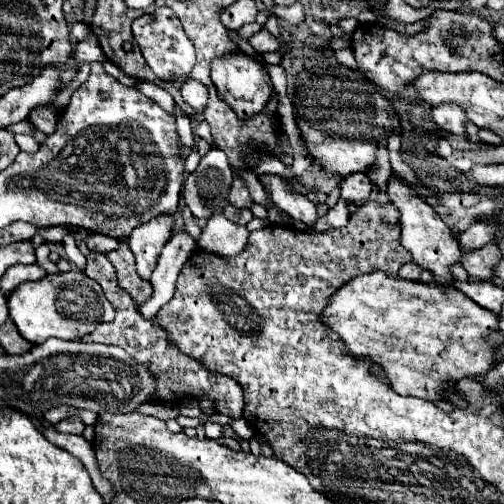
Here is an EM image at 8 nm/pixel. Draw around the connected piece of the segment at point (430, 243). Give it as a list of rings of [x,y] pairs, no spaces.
[[[391,175],[387,181],[387,195],[389,201],[399,209],[399,229],[401,229],[401,245],[413,255],[413,261],[425,269],[429,269],[437,279],[437,283],[451,283],[451,271],[449,267],[461,259],[459,243],[451,235],[449,227],[443,223],[443,219],[437,215],[437,211],[419,195],[413,187],[409,187],[401,177]]]

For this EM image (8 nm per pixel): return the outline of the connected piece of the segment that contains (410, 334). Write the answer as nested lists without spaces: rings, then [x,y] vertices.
[[[373,271],[359,275],[339,287],[321,313],[321,323],[335,331],[339,339],[349,347],[355,359],[369,359],[381,369],[387,379],[387,385],[399,395],[427,397],[437,401],[443,393],[443,383],[451,383],[449,397],[455,405],[465,405],[465,401],[453,391],[453,385],[463,377],[483,377],[493,367],[493,357],[497,347],[485,347],[485,335],[497,327],[497,313],[485,311],[473,303],[459,289],[437,283],[409,281],[401,277],[389,277],[383,271]]]

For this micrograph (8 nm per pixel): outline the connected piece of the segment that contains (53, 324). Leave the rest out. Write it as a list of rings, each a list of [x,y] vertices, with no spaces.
[[[81,271],[49,273],[39,281],[25,281],[17,285],[9,295],[9,317],[17,325],[19,333],[33,345],[43,343],[49,337],[77,341],[91,333],[99,323],[113,321],[113,315],[115,311],[107,303],[99,283]]]

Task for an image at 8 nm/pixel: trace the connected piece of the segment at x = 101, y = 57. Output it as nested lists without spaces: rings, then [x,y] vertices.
[[[87,39],[87,41],[81,41],[75,45],[75,51],[77,51],[77,59],[81,59],[83,63],[85,61],[105,61],[105,53],[101,51],[101,45],[97,43],[97,39]]]

